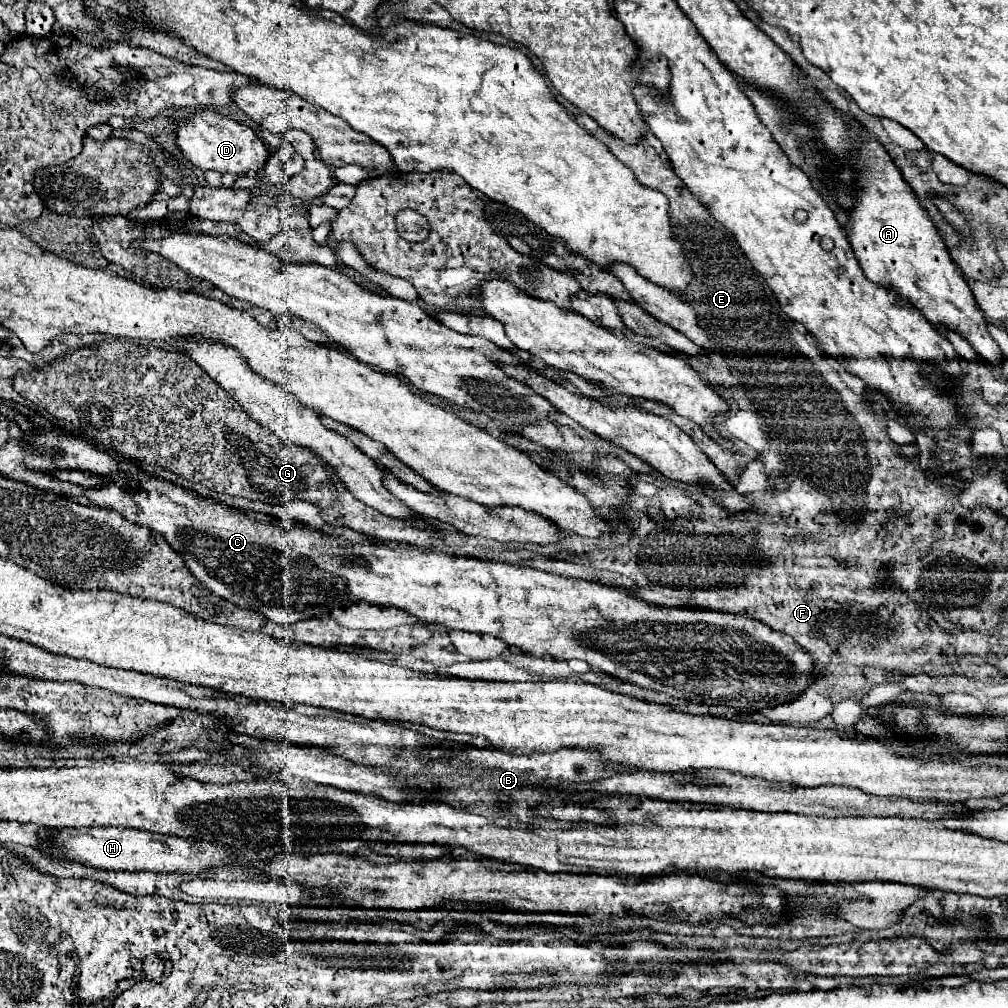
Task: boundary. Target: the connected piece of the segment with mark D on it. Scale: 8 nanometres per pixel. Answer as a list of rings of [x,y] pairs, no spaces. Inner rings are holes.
[[[204,110],[200,114],[194,114],[190,120],[178,122],[176,144],[182,156],[192,162],[192,166],[200,170],[216,170],[220,174],[230,172],[236,176],[244,176],[248,172],[258,172],[264,168],[270,156],[266,146],[256,138],[256,134],[248,126],[220,116],[214,110]]]

